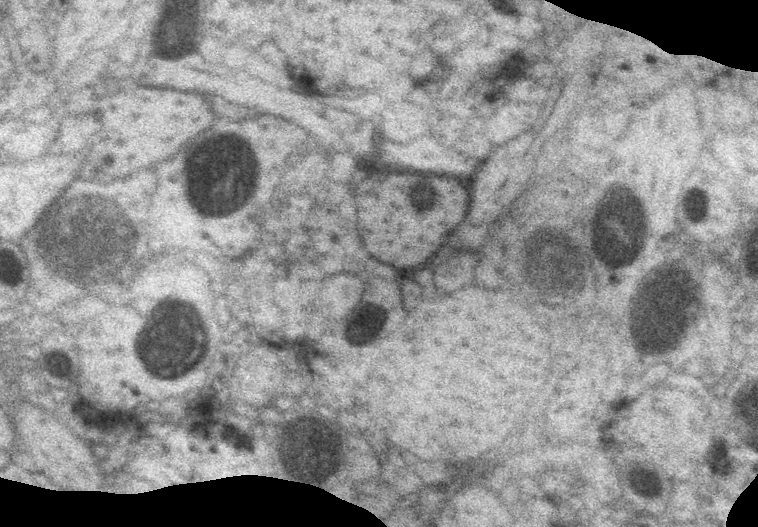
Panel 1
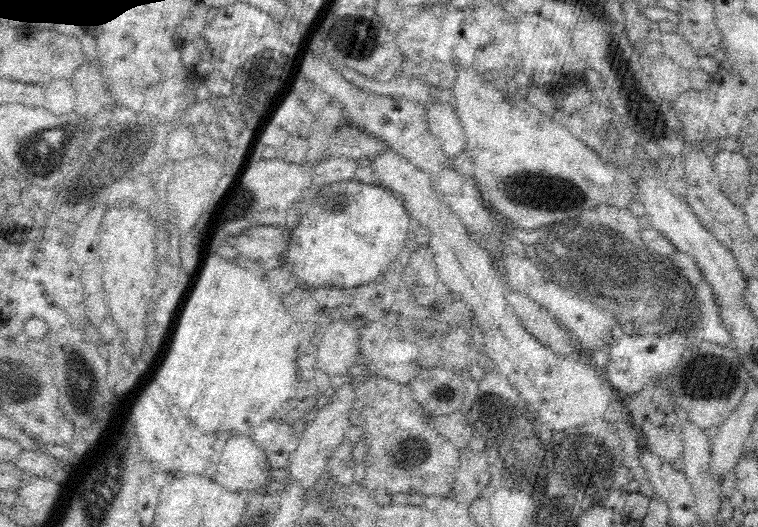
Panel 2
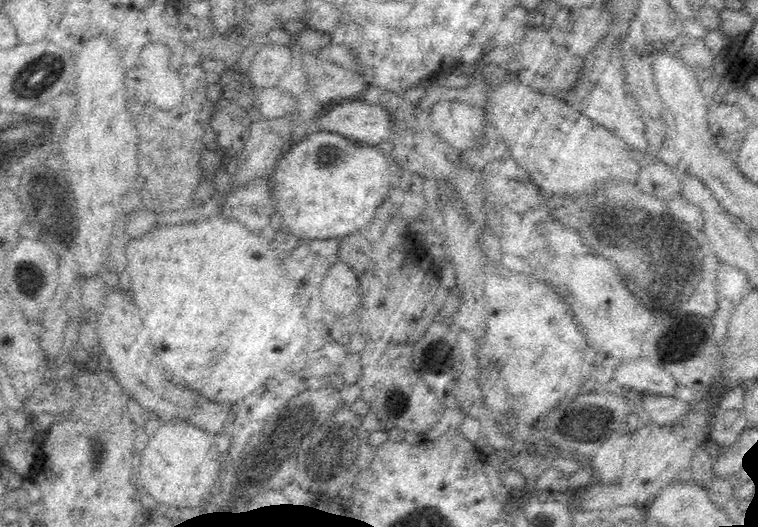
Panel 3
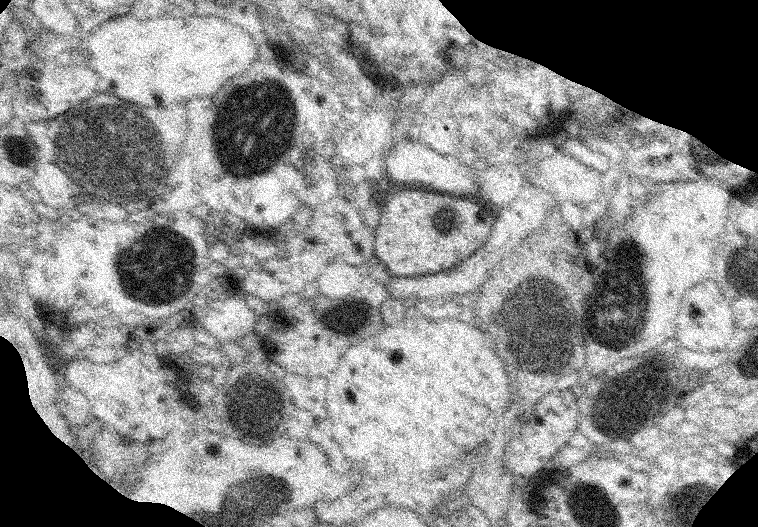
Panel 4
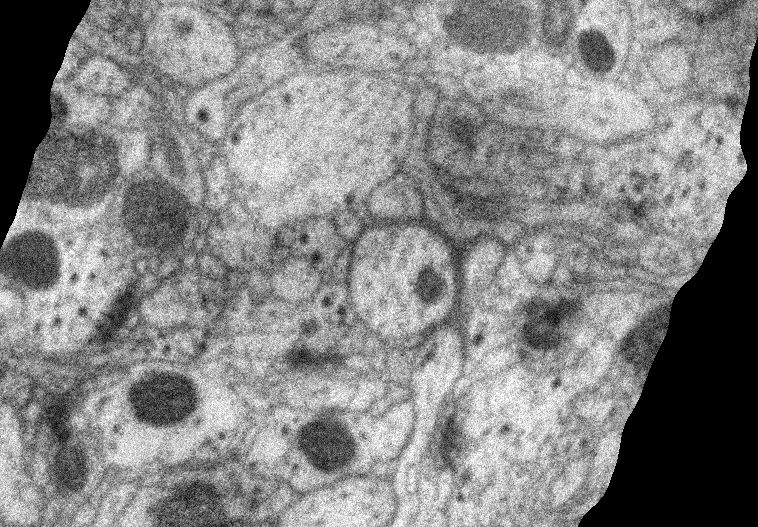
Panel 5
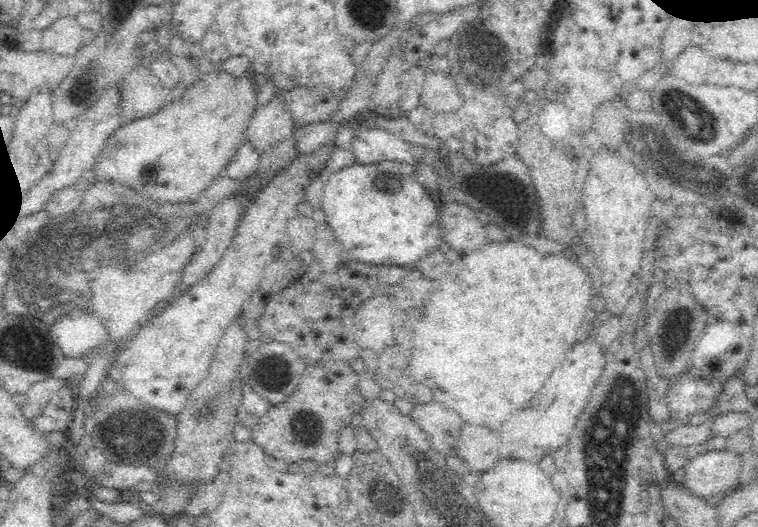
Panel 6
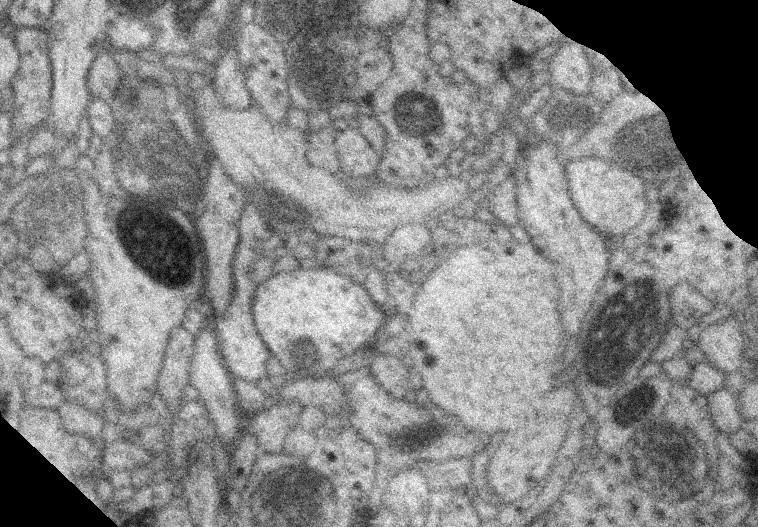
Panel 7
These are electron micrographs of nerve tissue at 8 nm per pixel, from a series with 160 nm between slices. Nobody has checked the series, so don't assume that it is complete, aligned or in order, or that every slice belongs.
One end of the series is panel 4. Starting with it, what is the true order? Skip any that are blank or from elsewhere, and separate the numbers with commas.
4, 1, 5, 3, 6, 2, 7

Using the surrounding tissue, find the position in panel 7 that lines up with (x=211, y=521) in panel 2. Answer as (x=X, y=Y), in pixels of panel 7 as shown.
(x=607, y=188)

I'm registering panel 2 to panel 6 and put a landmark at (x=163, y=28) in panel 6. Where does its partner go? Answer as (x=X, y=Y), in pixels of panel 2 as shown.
(x=567, y=59)

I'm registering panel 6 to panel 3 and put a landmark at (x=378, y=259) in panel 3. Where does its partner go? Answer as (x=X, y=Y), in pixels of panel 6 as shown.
(x=333, y=284)

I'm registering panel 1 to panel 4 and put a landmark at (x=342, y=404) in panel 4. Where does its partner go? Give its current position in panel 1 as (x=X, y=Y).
(x=386, y=413)

